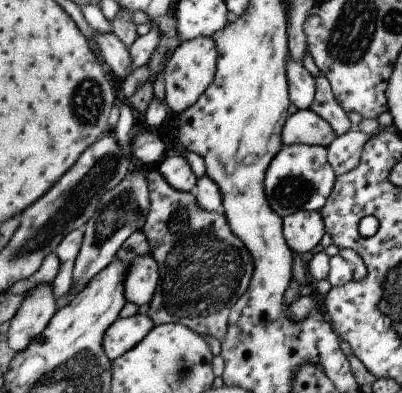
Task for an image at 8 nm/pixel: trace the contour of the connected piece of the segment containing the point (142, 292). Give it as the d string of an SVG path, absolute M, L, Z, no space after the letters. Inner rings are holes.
M135 256L130 262L125 282L123 282L123 295L125 301L136 305L149 303L153 298L155 286L157 286L158 265L151 256Z

